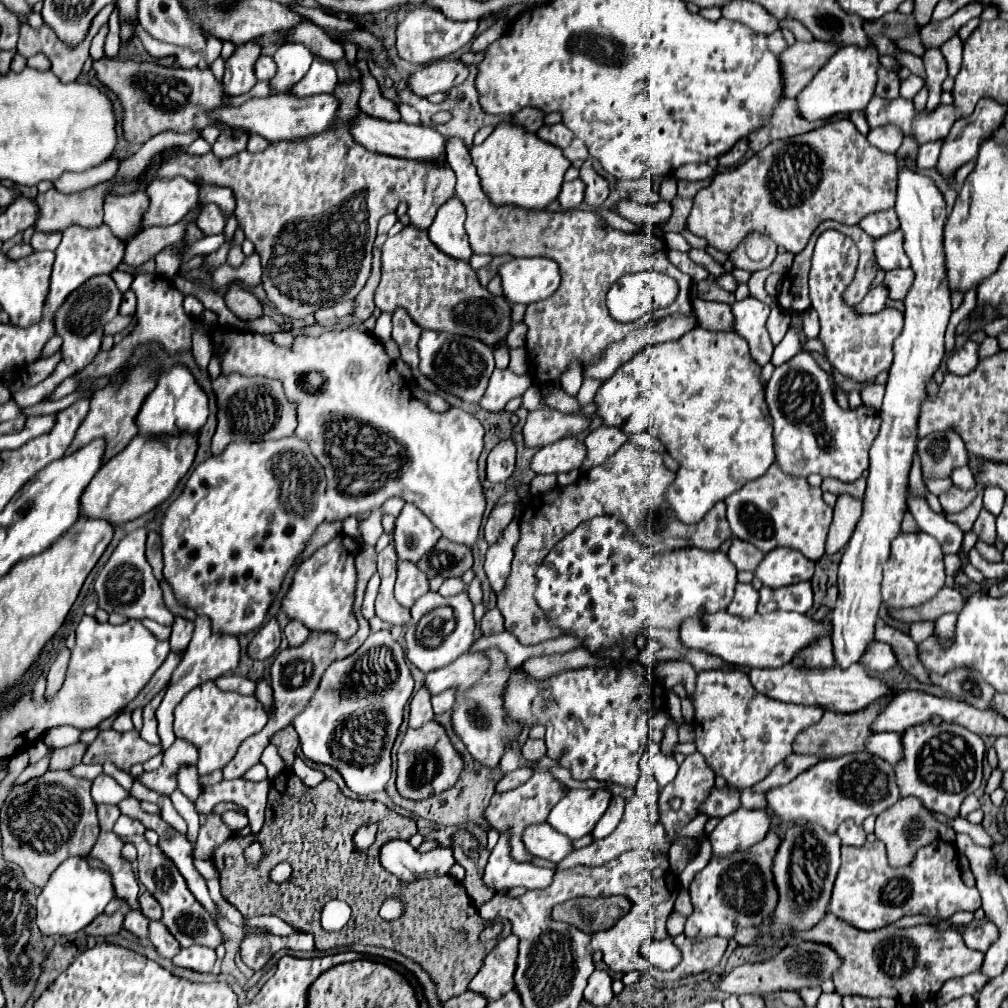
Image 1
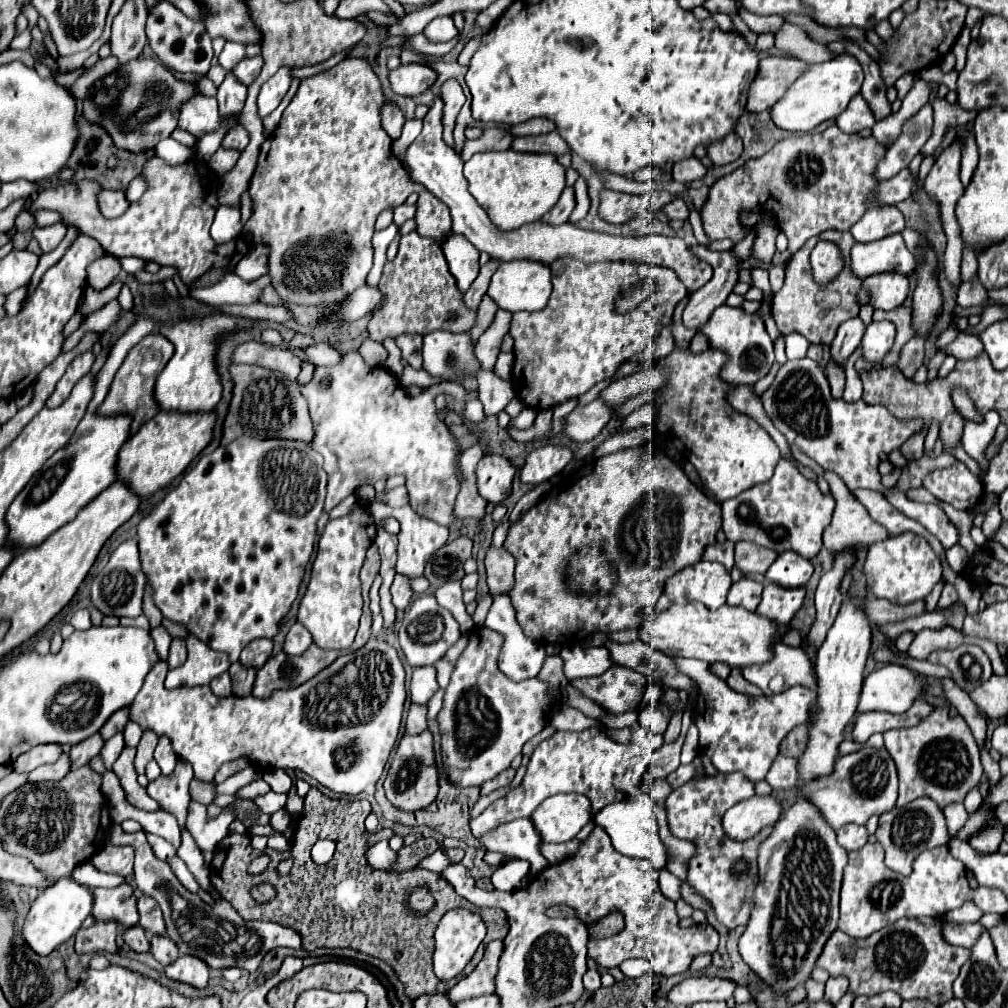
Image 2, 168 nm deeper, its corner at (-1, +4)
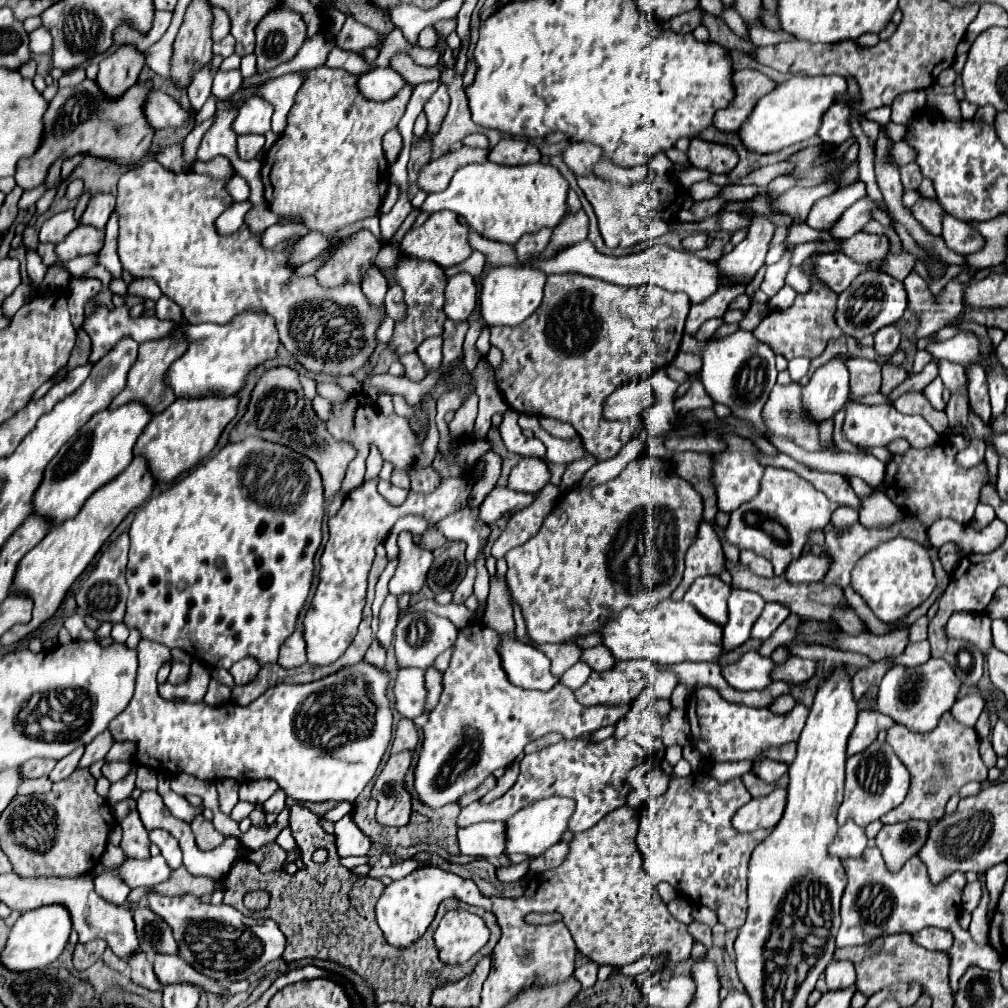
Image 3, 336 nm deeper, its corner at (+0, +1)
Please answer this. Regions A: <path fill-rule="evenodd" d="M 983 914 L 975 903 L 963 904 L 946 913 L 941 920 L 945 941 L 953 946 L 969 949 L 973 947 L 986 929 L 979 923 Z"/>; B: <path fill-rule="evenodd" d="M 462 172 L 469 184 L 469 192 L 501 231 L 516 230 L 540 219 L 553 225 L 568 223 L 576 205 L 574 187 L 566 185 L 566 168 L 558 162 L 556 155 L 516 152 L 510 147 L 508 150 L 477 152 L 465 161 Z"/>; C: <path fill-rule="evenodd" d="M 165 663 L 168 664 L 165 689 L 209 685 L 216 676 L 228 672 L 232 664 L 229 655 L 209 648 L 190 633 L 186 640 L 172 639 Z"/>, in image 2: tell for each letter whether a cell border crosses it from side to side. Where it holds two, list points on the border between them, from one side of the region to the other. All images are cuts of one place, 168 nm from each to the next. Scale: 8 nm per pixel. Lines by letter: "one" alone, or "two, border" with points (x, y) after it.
A: two, border (943, 920), (961, 922), (978, 922)
B: two, border (566, 185), (561, 190), (558, 200), (541, 218)
C: two, border (186, 640), (187, 654), (185, 660), (175, 667), (168, 669)

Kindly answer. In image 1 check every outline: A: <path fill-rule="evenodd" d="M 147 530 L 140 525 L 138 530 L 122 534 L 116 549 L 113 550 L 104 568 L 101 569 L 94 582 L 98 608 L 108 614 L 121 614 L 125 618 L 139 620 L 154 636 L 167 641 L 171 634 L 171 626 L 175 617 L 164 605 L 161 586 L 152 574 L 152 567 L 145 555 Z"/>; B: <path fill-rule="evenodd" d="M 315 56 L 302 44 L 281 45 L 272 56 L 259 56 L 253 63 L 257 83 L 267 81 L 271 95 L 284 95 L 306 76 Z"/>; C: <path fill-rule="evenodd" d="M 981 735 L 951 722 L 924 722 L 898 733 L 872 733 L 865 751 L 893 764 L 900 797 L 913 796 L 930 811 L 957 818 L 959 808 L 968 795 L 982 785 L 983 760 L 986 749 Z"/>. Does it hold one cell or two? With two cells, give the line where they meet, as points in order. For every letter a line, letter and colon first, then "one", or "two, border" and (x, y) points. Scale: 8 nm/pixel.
A: two, border (138, 619), (149, 618), (170, 627)
B: two, border (273, 57), (275, 71), (269, 81)
C: two, border (901, 735), (901, 755), (893, 765)

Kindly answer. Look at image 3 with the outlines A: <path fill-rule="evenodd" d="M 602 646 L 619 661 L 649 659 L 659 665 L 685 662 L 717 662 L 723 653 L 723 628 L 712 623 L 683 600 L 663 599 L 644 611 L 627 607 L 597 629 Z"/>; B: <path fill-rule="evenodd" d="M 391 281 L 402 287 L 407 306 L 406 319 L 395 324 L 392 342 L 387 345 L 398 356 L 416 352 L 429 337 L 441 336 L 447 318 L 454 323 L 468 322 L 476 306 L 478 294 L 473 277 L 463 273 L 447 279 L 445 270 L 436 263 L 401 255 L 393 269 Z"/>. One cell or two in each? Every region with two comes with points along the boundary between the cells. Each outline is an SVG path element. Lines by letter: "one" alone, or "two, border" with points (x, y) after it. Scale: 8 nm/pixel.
A: one
B: two, border (447, 279), (442, 306), (443, 313), (447, 317)

